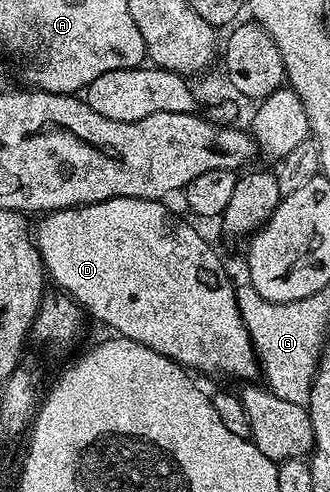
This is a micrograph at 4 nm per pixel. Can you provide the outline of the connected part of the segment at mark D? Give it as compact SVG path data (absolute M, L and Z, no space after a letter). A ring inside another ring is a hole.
M111 198L110 200L95 202L89 206L78 206L71 210L53 210L45 213L37 221L41 221L37 226L35 223L34 237L40 258L44 261L47 277L51 281L53 278L60 285L57 287L69 298L79 303L82 310L86 311L91 317L93 314L98 321L105 322L112 329L109 331L115 332L121 338L129 338L138 344L146 344L146 348L166 356L171 362L177 362L179 366L183 366L197 375L217 374L220 378L255 379L252 377L257 377L261 373L260 363L257 361L257 352L252 346L250 332L247 331L246 324L243 323L243 318L239 312L234 282L231 282L224 275L224 266L220 263L215 248L190 223L183 222L176 214L171 214L164 205L163 201L154 198Z

